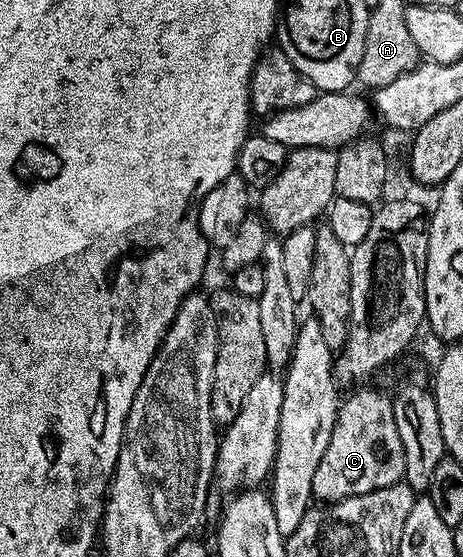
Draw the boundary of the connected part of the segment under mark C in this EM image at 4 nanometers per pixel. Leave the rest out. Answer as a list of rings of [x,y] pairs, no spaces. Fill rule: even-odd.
[[[362,389],[354,393],[350,398],[343,400],[338,406],[338,418],[332,427],[332,439],[328,439],[328,451],[324,451],[324,459],[320,459],[320,467],[316,467],[316,475],[312,475],[312,491],[319,502],[329,503],[332,501],[343,501],[356,495],[364,495],[372,491],[380,491],[384,487],[392,487],[397,481],[404,478],[404,447],[400,444],[400,431],[396,431],[396,415],[393,404],[388,403],[388,397],[377,393],[374,389]]]

